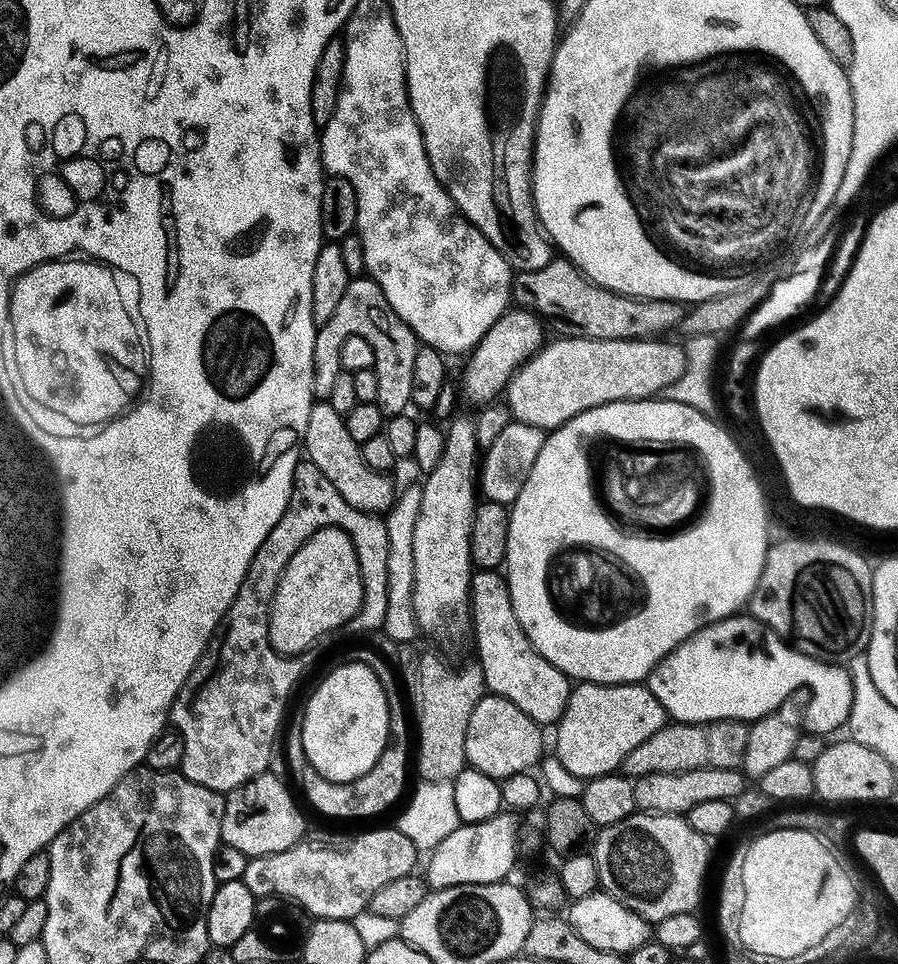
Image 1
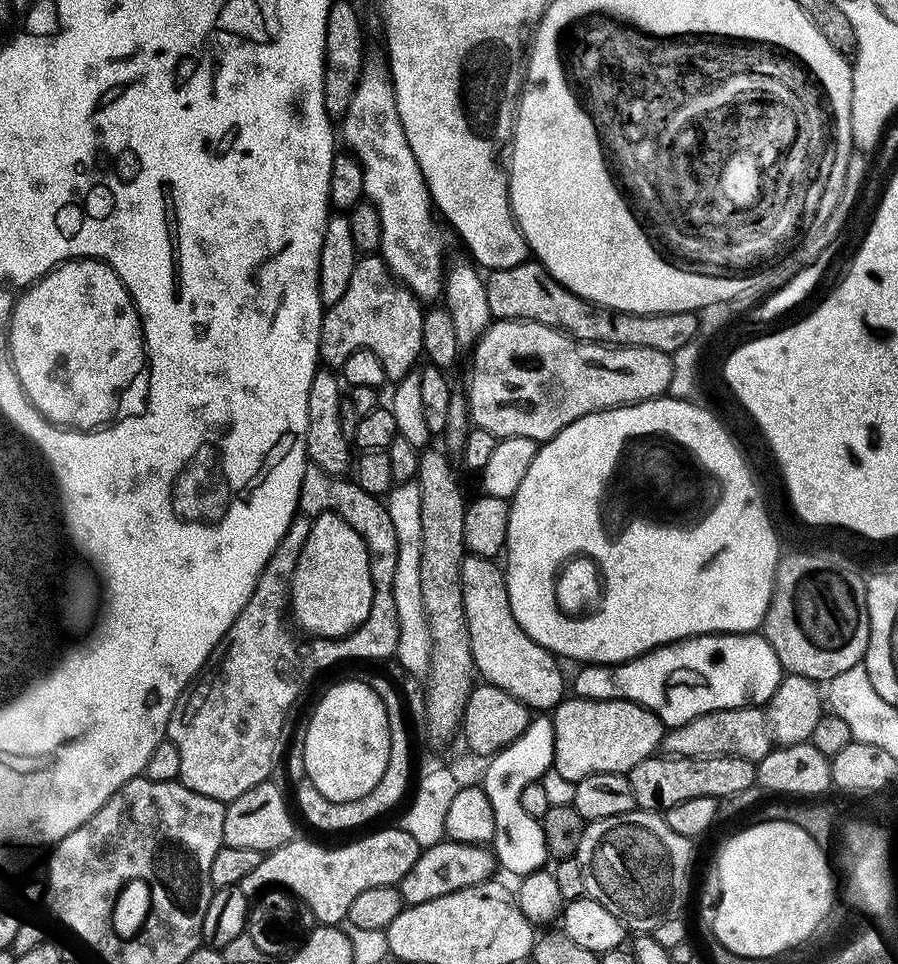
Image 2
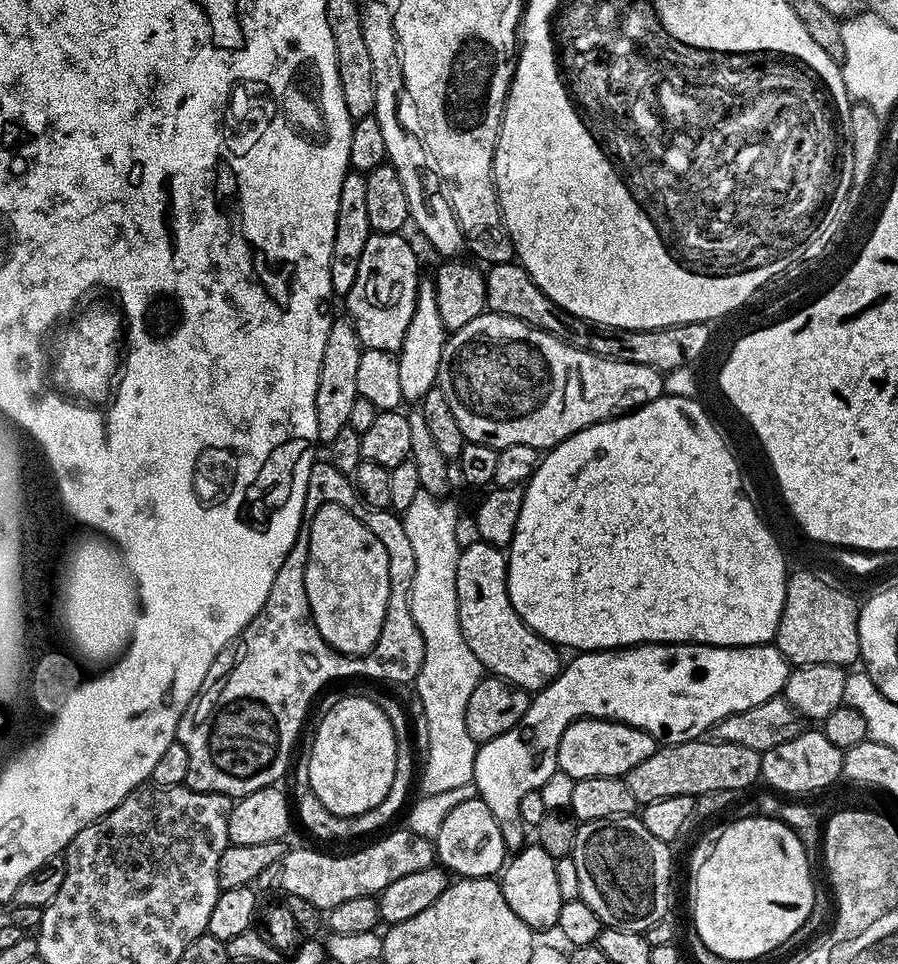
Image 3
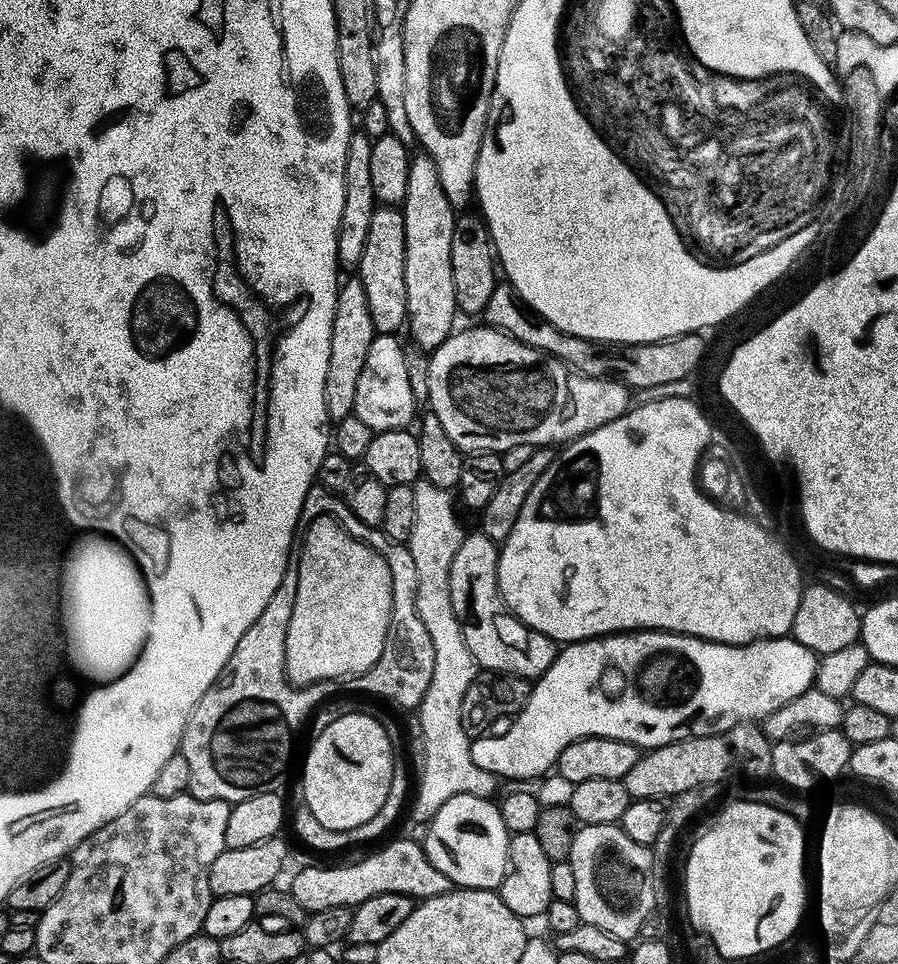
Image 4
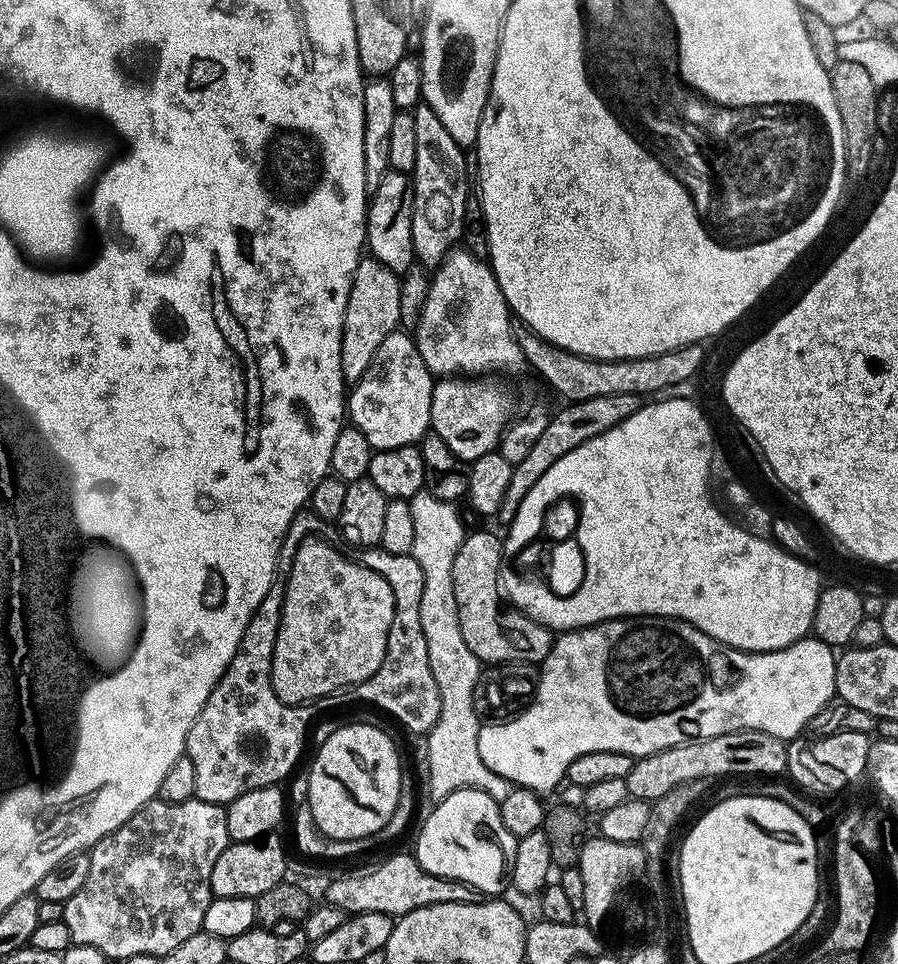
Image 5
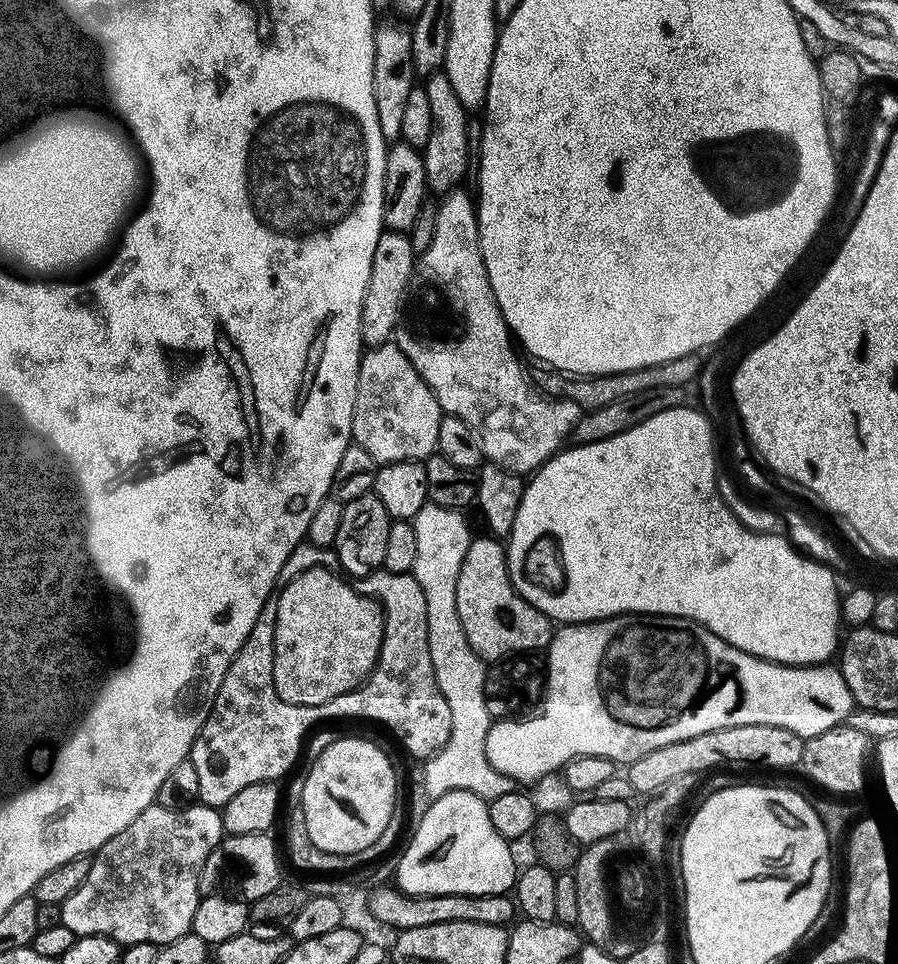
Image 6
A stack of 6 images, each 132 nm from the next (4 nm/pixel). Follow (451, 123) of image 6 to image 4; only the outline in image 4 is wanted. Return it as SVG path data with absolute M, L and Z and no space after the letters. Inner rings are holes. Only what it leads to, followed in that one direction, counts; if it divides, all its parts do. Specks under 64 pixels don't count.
M427 154L413 155L410 159L410 178L406 182L406 198L402 205L406 226L406 332L412 335L411 343L417 348L431 350L438 347L454 331L458 309L454 294L454 270L450 270L450 241L458 212L448 201L446 190L438 178L438 166Z

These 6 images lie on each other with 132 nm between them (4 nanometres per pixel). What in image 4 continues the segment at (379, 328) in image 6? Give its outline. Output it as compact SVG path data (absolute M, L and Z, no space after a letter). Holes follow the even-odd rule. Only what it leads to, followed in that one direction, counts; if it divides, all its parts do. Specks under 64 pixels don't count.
M358 278L345 279L340 285L334 306L334 330L330 330L330 362L326 366L326 410L329 421L335 422L353 415L354 393L358 391L358 377L362 375L362 366L366 362L366 353L370 351L370 342L378 335L374 322L370 318L370 302L366 302L366 290Z

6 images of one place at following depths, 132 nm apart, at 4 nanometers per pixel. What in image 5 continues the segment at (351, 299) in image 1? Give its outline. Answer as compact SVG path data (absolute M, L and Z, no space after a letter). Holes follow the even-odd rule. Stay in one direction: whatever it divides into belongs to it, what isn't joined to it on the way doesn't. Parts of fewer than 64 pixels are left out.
M385 172L377 188L371 189L366 225L366 248L371 259L382 262L391 272L403 274L413 267L416 255L412 241L412 181L407 172Z

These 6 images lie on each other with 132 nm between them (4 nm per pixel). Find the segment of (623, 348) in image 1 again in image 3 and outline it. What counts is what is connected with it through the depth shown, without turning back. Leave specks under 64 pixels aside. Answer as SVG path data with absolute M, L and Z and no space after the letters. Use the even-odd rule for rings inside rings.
M485 310L474 322L466 322L462 330L445 339L438 386L446 394L450 414L454 414L454 422L458 422L458 430L462 430L467 443L497 450L519 444L551 450L592 424L627 414L665 395L665 373L638 366L638 362L610 360L587 347L575 348L558 337L518 318Z

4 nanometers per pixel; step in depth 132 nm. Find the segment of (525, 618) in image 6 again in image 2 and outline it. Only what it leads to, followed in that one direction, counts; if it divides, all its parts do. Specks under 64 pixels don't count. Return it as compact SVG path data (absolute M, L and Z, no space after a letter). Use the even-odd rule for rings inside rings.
M471 554L465 555L462 562L464 613L468 619L476 671L487 683L506 690L506 694L518 698L530 710L555 709L566 696L564 676L560 673L561 661L547 648L534 642L534 638L522 630L518 618L514 618L510 610L506 572L496 563L495 559Z

